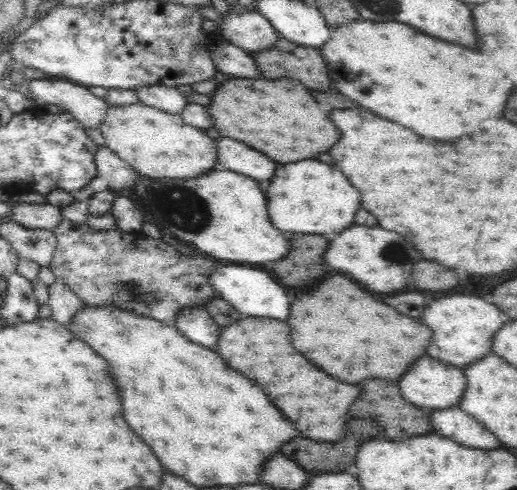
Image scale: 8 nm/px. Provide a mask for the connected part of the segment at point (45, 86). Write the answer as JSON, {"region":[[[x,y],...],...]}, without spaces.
{"region":[[[25,79],[22,85],[29,92],[29,98],[68,110],[85,128],[98,128],[104,117],[106,102],[95,97],[87,87],[65,80],[46,79]]]}

